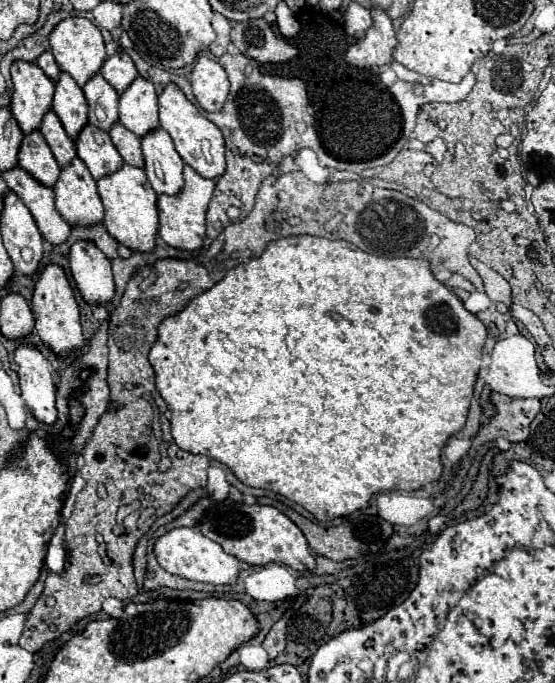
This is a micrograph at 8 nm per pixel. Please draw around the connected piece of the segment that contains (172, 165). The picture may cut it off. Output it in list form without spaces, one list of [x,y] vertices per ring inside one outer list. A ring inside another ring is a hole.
[[[154,129],[146,137],[142,137],[144,151],[144,171],[158,195],[176,195],[182,185],[182,169],[184,161],[174,149],[172,137],[164,129]]]

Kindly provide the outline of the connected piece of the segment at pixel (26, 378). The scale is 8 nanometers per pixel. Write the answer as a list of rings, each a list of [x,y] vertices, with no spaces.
[[[24,345],[16,349],[14,361],[20,367],[20,389],[28,411],[36,417],[36,421],[44,425],[54,425],[58,419],[54,403],[56,387],[52,383],[52,367],[48,359],[32,345]]]

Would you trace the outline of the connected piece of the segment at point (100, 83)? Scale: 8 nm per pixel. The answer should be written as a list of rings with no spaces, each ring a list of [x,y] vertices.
[[[98,73],[84,85],[84,95],[90,107],[88,123],[96,125],[102,131],[110,131],[110,127],[118,121],[118,93],[116,89]]]

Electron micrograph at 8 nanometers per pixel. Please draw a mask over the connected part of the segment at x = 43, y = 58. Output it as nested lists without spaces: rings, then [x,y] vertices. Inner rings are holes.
[[[46,51],[46,53],[42,53],[40,57],[38,57],[38,61],[36,61],[36,65],[48,75],[48,79],[50,81],[58,81],[60,79],[60,69],[58,69],[58,65],[56,65],[56,61],[54,61],[54,55],[50,53],[50,51]]]

